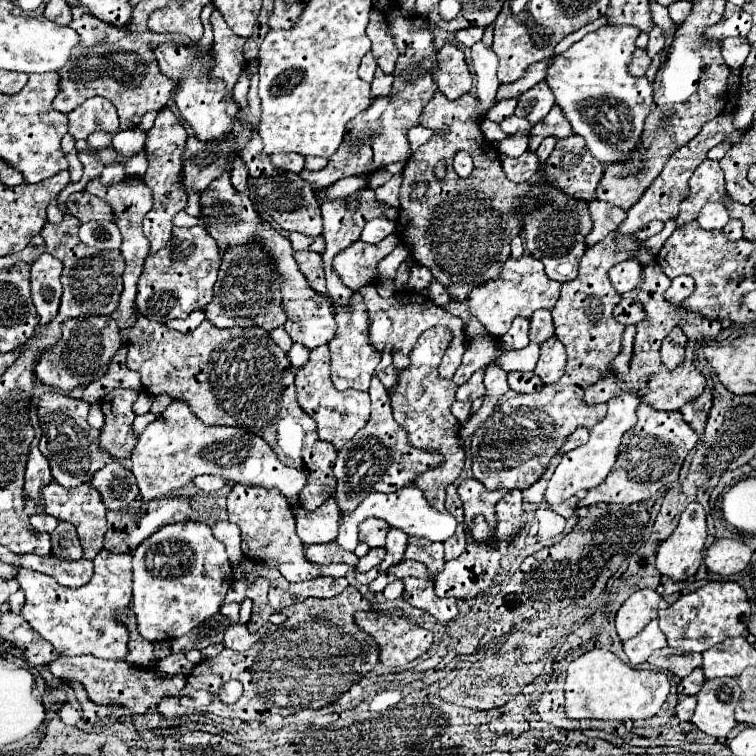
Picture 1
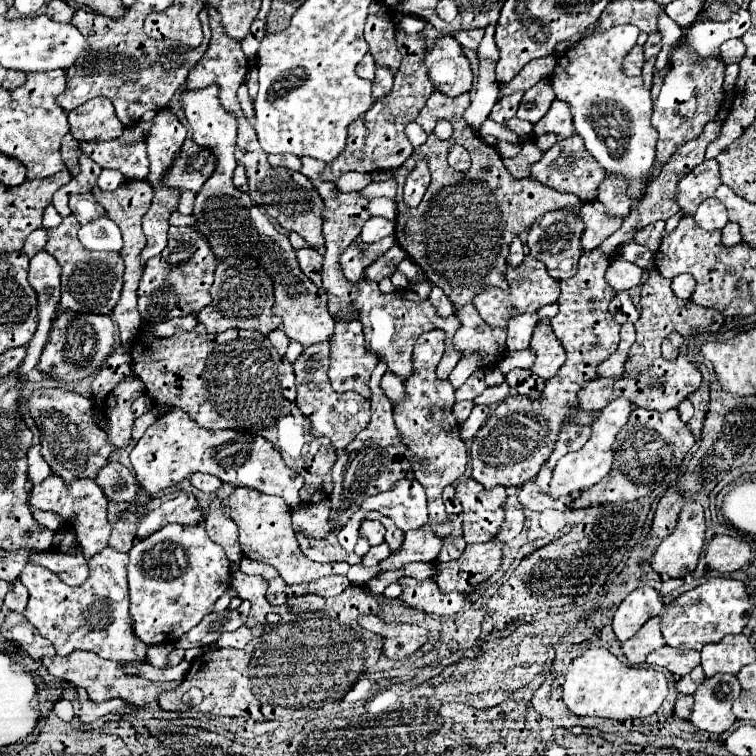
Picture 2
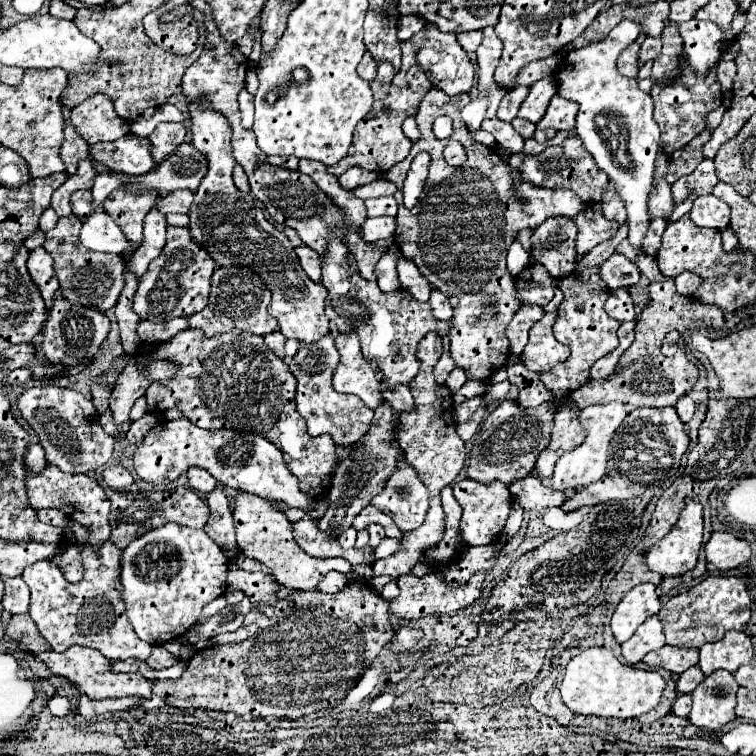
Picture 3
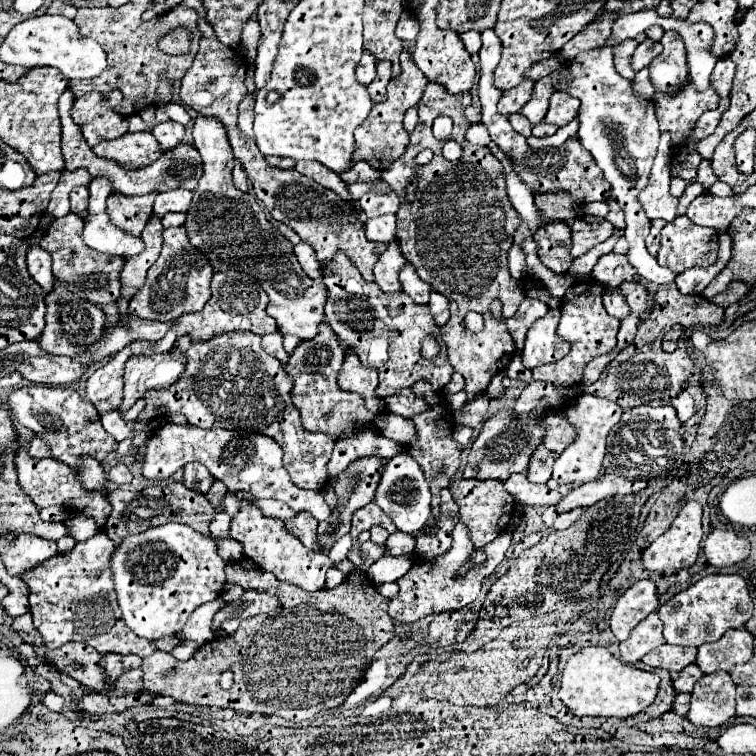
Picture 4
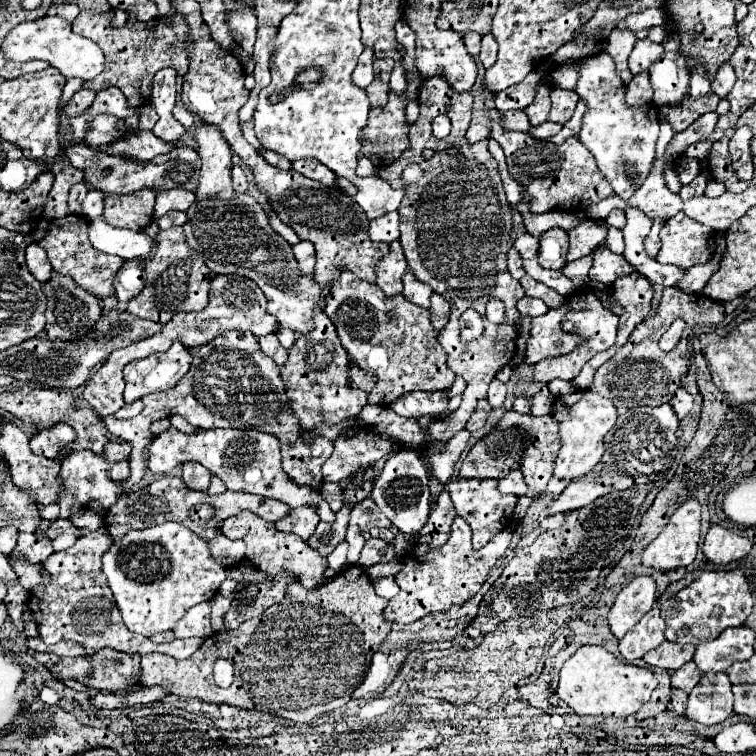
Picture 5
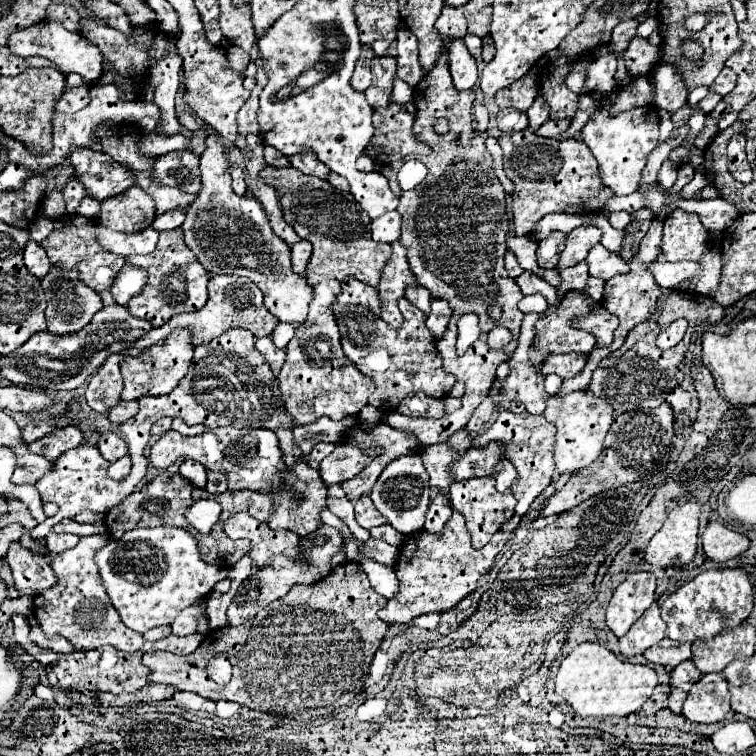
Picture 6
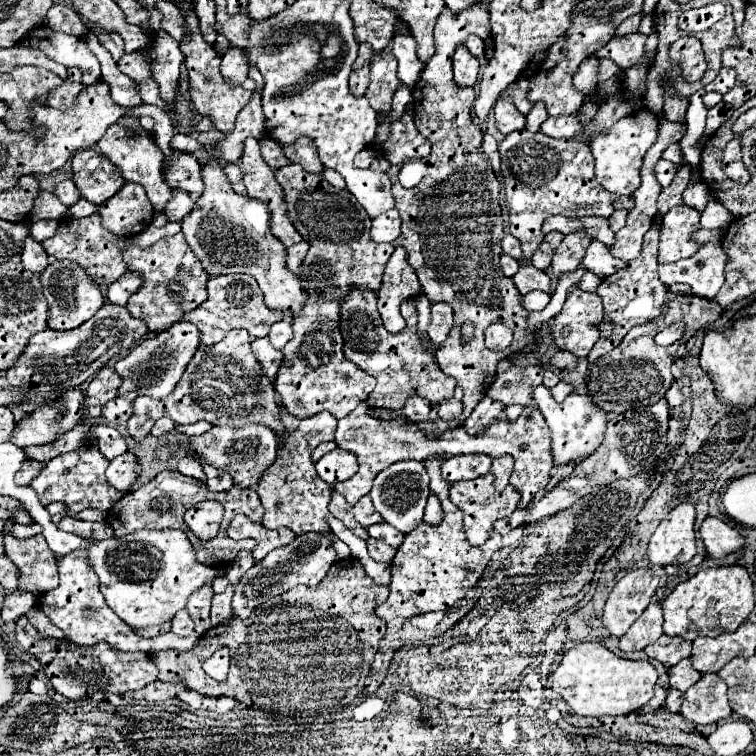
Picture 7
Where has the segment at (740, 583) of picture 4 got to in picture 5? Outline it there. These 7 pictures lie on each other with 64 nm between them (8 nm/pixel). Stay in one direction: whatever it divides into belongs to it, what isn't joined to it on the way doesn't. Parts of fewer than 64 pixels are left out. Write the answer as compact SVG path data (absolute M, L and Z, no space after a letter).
M742 570L704 572L690 586L662 604L662 618L666 622L666 640L678 644L696 644L714 640L728 626L742 626L752 612L752 594Z

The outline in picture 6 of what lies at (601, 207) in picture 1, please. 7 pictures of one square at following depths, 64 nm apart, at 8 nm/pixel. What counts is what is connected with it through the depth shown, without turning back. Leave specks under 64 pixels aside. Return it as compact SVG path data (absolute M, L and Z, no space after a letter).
M580 226L576 230L572 230L568 236L566 236L566 244L564 244L564 250L560 254L560 260L558 260L558 270L564 270L564 268L570 268L578 262L582 262L592 244L598 244L600 242L600 230L598 228L592 228L592 226Z

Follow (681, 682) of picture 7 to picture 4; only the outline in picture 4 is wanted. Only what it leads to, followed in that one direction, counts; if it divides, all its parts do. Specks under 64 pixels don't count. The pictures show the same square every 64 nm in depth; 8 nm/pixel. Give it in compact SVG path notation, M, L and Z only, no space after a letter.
M688 664L684 670L678 672L678 678L672 682L676 692L692 692L694 684L702 678L702 670L696 664Z

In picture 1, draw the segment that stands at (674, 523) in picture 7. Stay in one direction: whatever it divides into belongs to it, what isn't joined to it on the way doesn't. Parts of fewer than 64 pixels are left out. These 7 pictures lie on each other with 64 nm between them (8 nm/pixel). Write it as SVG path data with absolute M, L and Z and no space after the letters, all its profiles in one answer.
M690 502L680 516L676 530L656 552L656 568L672 580L686 580L696 574L706 542L706 516L698 502Z

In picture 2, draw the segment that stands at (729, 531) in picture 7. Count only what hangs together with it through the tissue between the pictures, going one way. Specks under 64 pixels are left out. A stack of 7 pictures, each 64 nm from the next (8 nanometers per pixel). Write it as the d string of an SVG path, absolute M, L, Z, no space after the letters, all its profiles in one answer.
M714 536L706 548L706 564L718 572L734 572L750 560L750 544L734 536Z

